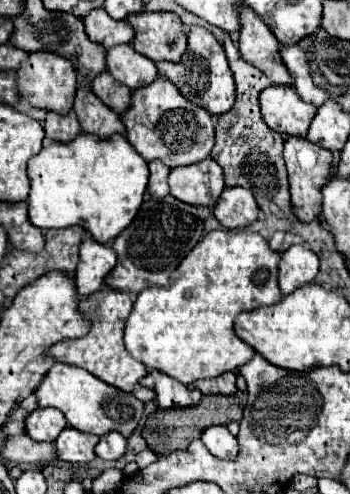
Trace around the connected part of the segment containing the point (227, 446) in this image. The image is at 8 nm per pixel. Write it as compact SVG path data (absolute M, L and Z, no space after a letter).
M211 425L203 431L201 441L219 459L235 459L239 445L237 439L227 431L225 425Z

